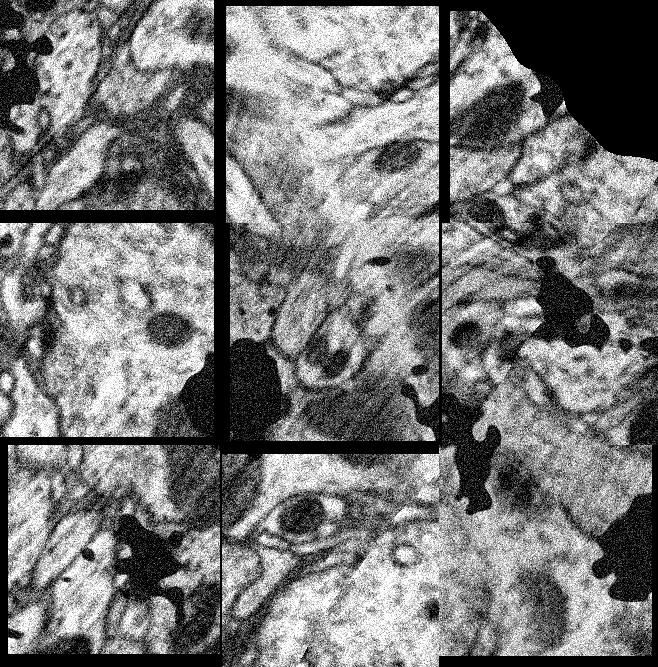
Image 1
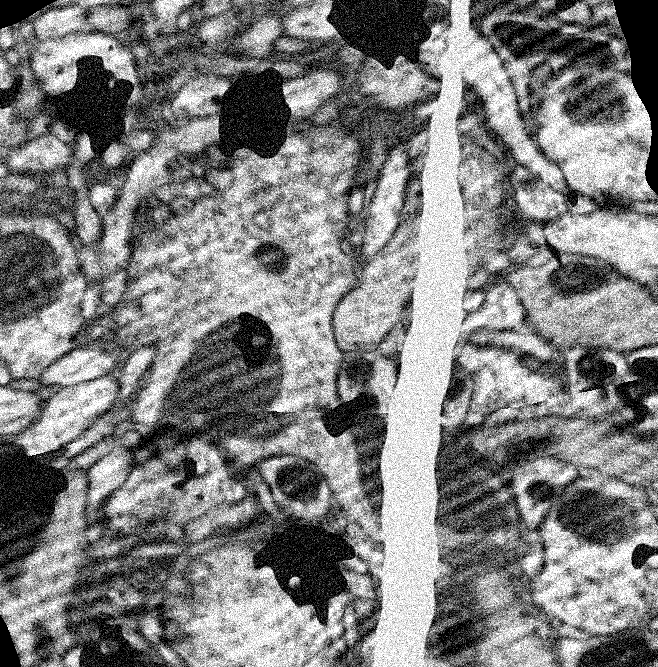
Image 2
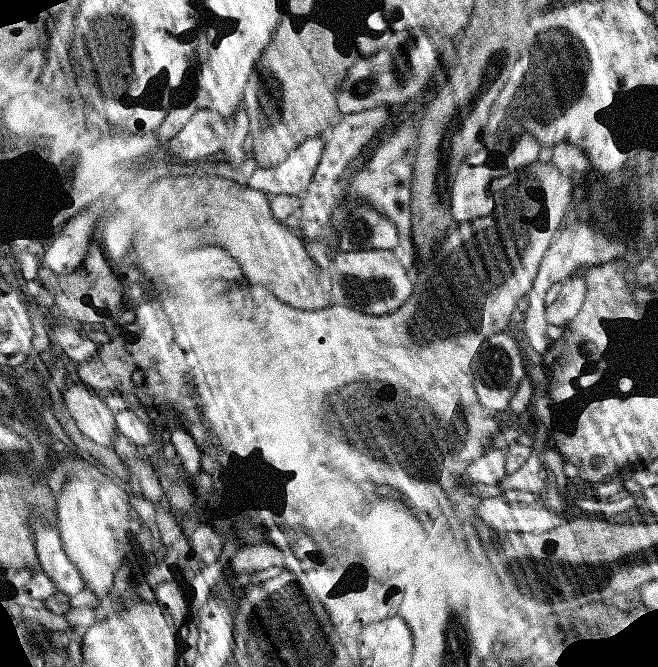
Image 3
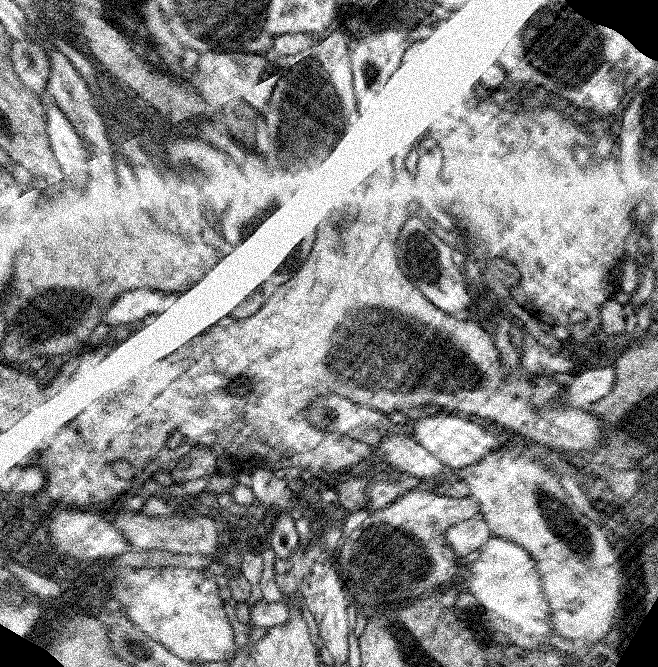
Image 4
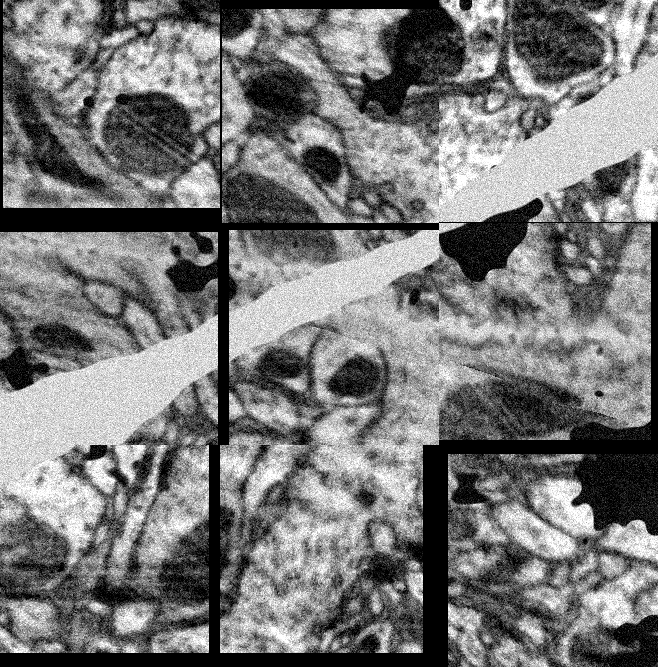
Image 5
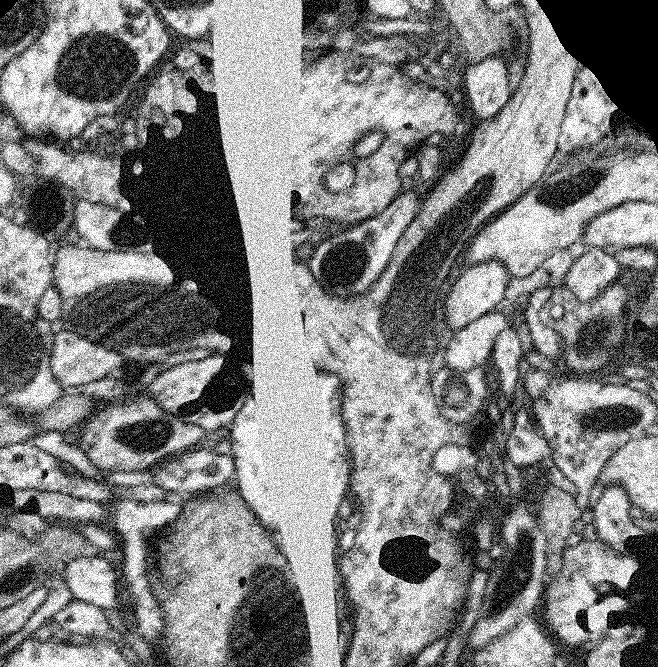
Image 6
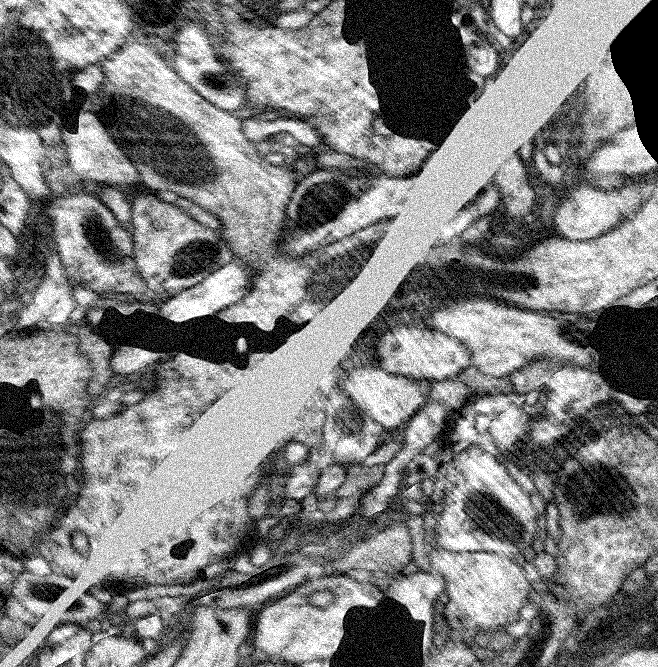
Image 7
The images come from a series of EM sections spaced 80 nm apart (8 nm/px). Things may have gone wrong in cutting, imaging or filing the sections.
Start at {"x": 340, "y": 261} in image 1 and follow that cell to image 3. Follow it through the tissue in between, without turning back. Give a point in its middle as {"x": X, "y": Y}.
{"x": 291, "y": 179}

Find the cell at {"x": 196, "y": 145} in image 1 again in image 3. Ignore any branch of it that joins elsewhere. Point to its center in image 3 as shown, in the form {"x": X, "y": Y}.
{"x": 216, "y": 264}

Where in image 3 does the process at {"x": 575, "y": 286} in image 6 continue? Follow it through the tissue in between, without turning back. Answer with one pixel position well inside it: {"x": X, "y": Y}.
{"x": 374, "y": 640}

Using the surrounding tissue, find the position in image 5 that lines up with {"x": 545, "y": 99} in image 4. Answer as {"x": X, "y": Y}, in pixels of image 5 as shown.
{"x": 439, "y": 92}

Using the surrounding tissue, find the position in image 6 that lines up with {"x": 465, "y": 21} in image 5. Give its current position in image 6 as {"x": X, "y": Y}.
{"x": 111, "y": 21}

